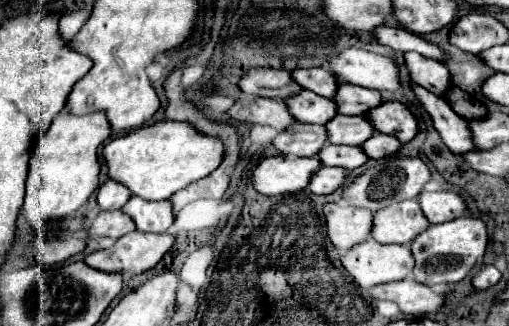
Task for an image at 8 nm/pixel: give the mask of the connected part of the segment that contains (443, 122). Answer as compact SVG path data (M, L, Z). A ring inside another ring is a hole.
M412 85L412 89L416 93L416 99L422 103L422 107L432 117L434 129L440 133L444 145L454 155L462 157L464 153L478 149L474 139L472 139L470 125L466 123L466 119L462 119L462 117L458 117L458 113L454 113L454 109L448 105L446 99L436 97L428 89L422 89L420 85Z

